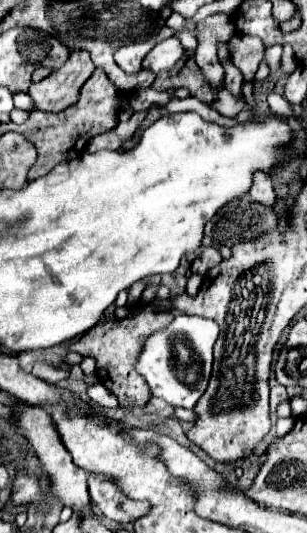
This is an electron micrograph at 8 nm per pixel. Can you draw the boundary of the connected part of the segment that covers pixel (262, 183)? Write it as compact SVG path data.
M262 170L254 172L254 182L252 182L252 188L250 188L250 200L260 202L260 204L274 204L272 180Z

